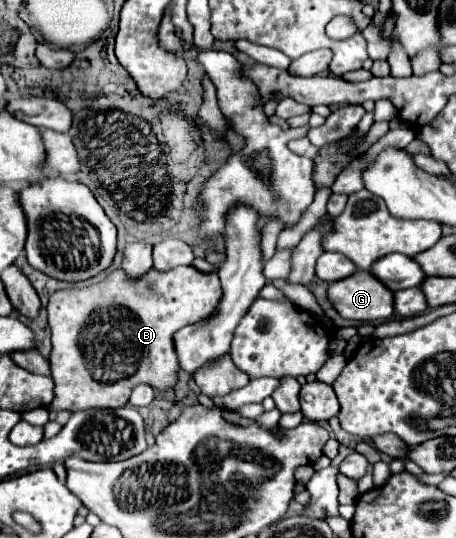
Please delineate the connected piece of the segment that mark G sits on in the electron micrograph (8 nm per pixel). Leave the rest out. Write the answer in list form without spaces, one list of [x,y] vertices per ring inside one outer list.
[[[367,270],[329,284],[327,298],[341,318],[357,322],[387,320],[393,316],[393,292]]]

